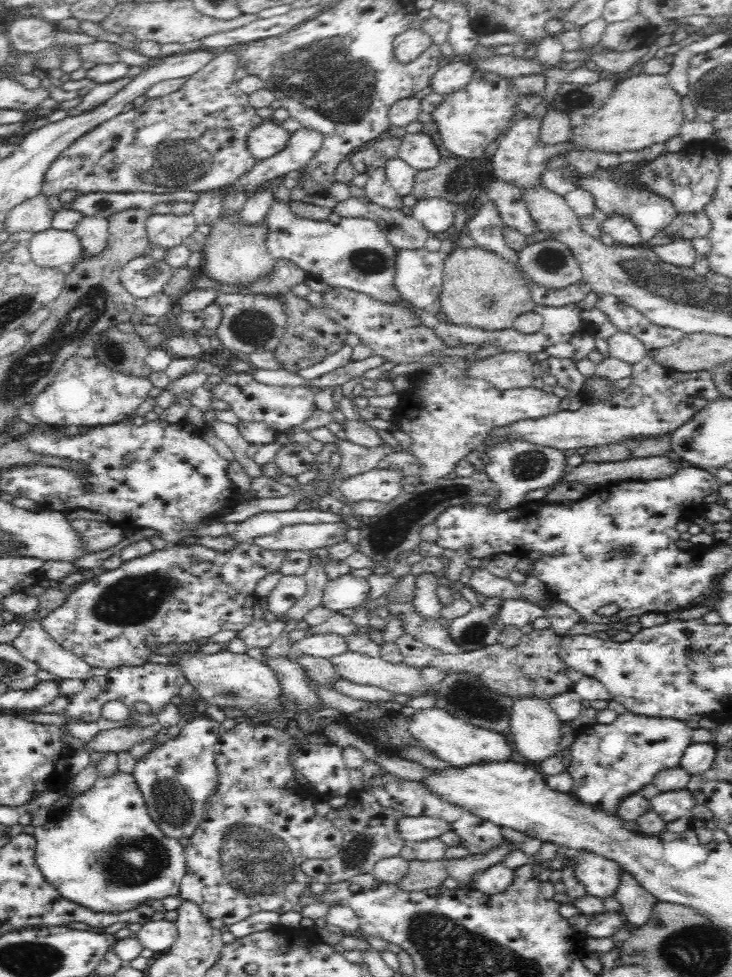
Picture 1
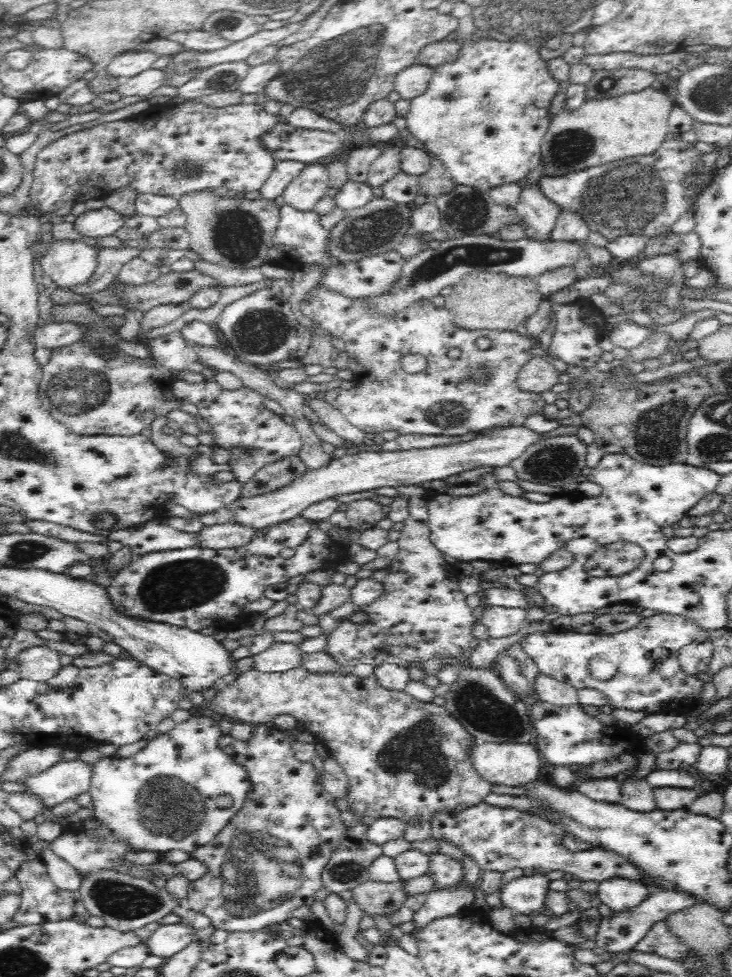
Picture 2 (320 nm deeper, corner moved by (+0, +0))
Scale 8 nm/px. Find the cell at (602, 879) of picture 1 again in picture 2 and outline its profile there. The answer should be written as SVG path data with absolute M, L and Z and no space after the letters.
M614 878L599 883L599 899L601 904L606 904L613 912L630 912L639 904L642 904L651 890L642 883L629 880L628 878Z

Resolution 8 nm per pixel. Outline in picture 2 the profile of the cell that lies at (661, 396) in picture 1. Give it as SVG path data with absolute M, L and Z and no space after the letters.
M513 426L492 431L471 441L452 446L396 452L362 450L355 455L344 455L340 459L332 458L328 466L306 471L286 486L266 494L238 499L230 507L230 511L232 511L231 523L258 532L268 529L270 526L278 526L282 522L293 520L304 508L312 506L320 500L330 499L336 494L352 494L352 492L362 492L362 490L370 490L370 488L378 488L378 486L421 485L423 482L430 482L430 480L444 481L453 474L458 474L463 470L472 470L478 466L506 466L516 460L530 444L544 438L544 435L536 434L522 426Z

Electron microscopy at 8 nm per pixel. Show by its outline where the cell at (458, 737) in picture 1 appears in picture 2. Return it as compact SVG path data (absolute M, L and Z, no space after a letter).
M476 743L470 757L476 771L492 785L523 787L541 775L541 756L534 743Z

